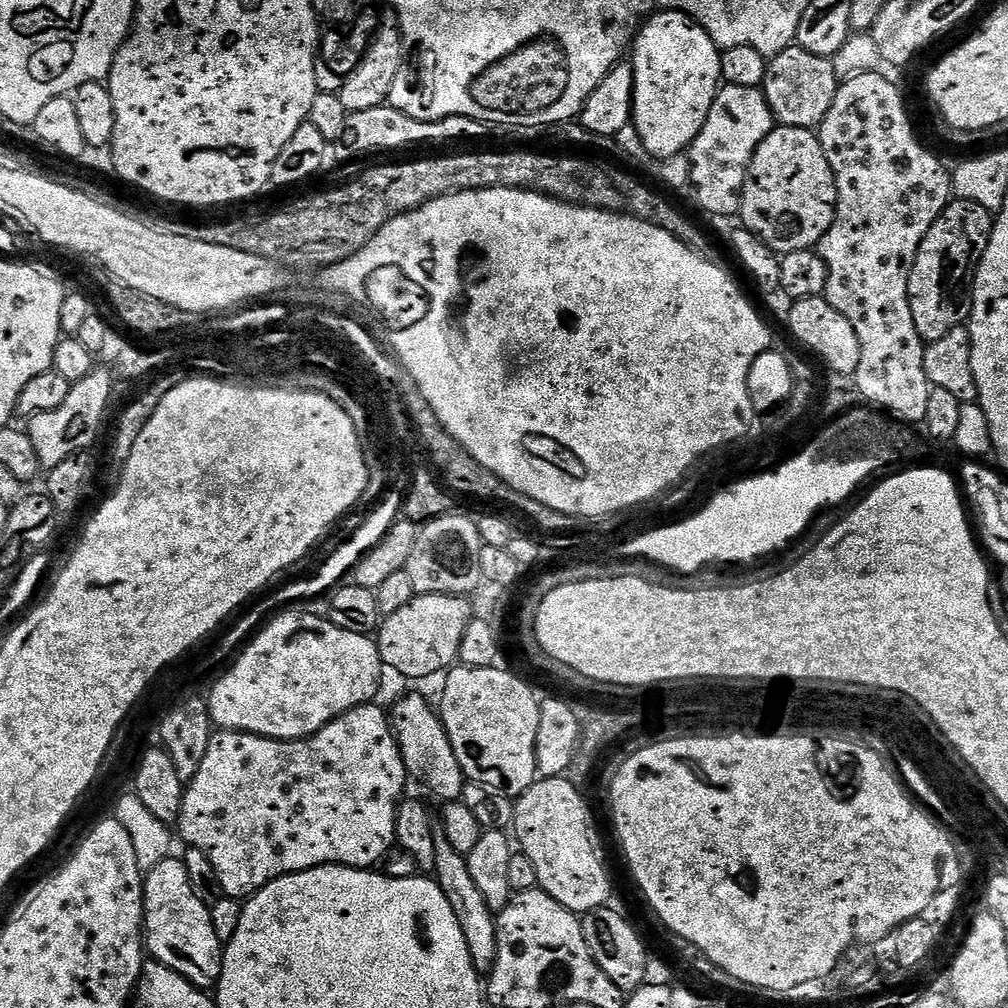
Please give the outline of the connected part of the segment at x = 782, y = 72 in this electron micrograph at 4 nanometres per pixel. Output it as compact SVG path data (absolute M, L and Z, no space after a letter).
M793 46L769 59L762 91L777 125L816 130L826 114L830 114L830 106L834 106L841 83L841 77L836 75L835 63L829 57L810 54L810 50Z

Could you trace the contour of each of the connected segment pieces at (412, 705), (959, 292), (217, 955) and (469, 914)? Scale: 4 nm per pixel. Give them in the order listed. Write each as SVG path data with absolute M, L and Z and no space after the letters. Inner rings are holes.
M412 692L404 696L393 708L390 708L392 730L398 734L400 753L409 773L420 780L440 799L440 802L459 800L464 794L466 777L458 758L454 754L454 746L446 734L444 724L440 720L439 711L424 696Z
M949 200L942 214L930 226L914 266L908 275L910 314L914 314L914 326L928 344L938 342L950 330L961 327L972 315L972 284L976 281L976 267L990 242L994 214L986 206L969 200Z
M169 856L145 875L144 927L147 953L157 963L169 966L176 973L182 974L198 989L210 990L215 987L221 976L224 942L214 931L211 907L198 898L190 885L183 859Z
M443 830L437 831L436 834L434 879L442 894L446 894L446 902L450 902L450 910L454 910L454 918L458 918L458 926L462 926L462 934L466 934L466 946L470 950L470 958L477 972L481 974L491 972L498 954L497 913L493 912L490 906L486 906L486 898L482 898L482 890L478 890L474 877L470 874L468 858L458 854L458 850L450 846Z

